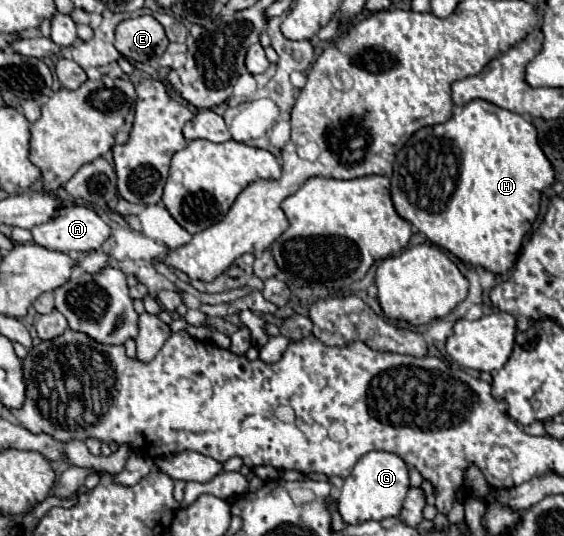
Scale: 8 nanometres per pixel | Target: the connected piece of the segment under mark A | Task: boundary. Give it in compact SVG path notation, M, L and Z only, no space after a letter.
M72 204L72 206L58 208L58 212L46 224L34 226L32 228L32 236L34 236L34 242L38 246L44 246L48 250L60 250L60 252L92 250L92 248L96 250L110 236L110 228L108 228L108 224L94 210L90 210L86 206Z

